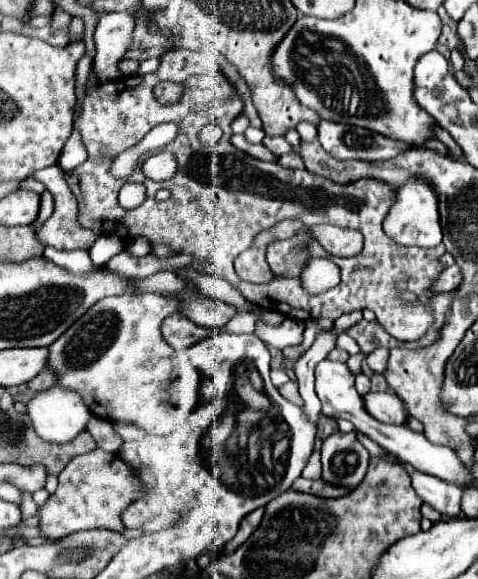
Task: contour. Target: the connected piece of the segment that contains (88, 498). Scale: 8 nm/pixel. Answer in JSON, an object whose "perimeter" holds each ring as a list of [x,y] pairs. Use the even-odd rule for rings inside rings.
{"perimeter":[[[94,449],[86,455],[74,457],[58,475],[58,489],[38,509],[38,531],[42,537],[56,541],[76,531],[110,529],[124,531],[122,511],[144,495],[140,477],[120,459],[118,453]]]}

